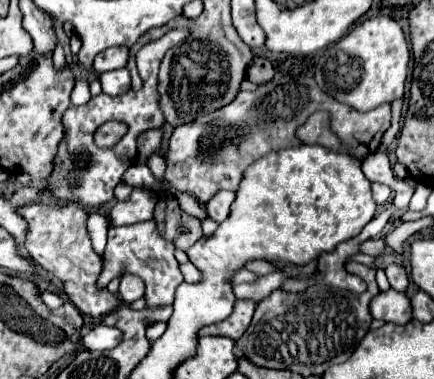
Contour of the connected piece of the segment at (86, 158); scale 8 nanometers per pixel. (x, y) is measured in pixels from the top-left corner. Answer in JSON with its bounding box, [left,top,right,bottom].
[52,29,188,207]

